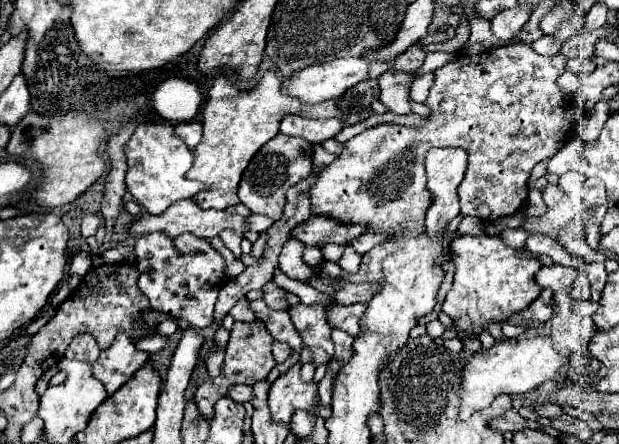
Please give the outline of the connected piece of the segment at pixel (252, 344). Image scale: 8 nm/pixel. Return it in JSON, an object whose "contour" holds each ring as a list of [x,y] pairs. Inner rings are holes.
{"contour":[[[235,321],[233,329],[231,329],[231,339],[229,339],[227,349],[225,349],[225,363],[223,363],[219,377],[215,377],[215,379],[209,377],[201,387],[197,387],[195,403],[199,409],[199,419],[211,421],[213,419],[213,407],[215,407],[217,399],[225,397],[233,385],[255,385],[257,381],[265,379],[275,365],[277,363],[271,355],[271,335],[265,331],[265,327],[259,321],[255,321],[255,323]]]}

